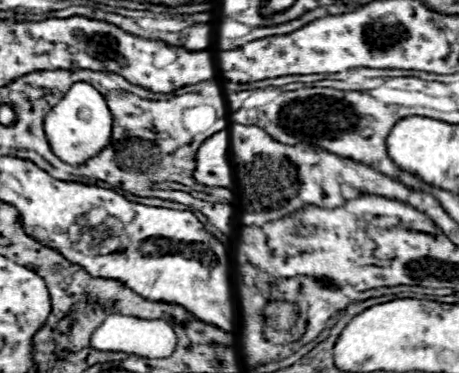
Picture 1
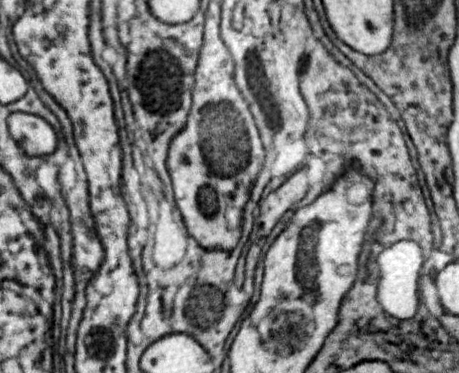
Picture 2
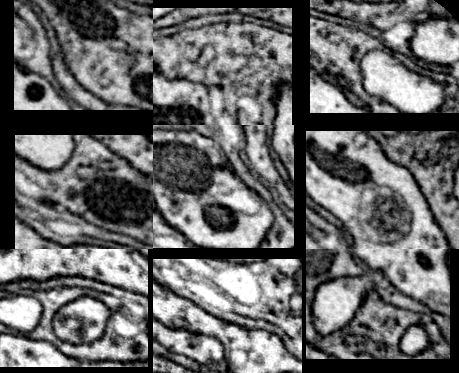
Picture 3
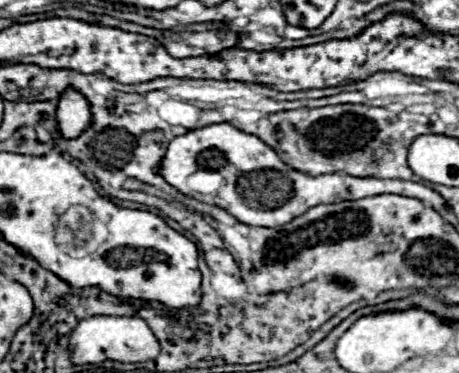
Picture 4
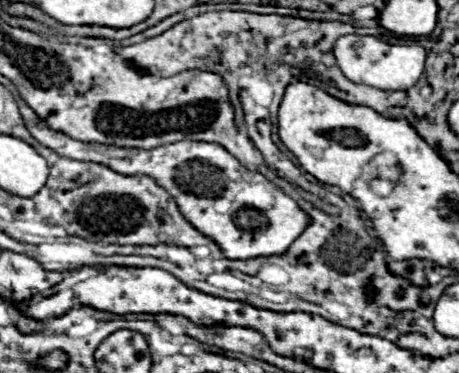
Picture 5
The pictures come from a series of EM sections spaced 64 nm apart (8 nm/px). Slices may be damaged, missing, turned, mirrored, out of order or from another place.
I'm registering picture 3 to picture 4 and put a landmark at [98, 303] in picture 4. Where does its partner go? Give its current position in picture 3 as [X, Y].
[396, 143]

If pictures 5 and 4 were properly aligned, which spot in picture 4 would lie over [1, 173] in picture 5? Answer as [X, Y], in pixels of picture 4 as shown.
[456, 154]

